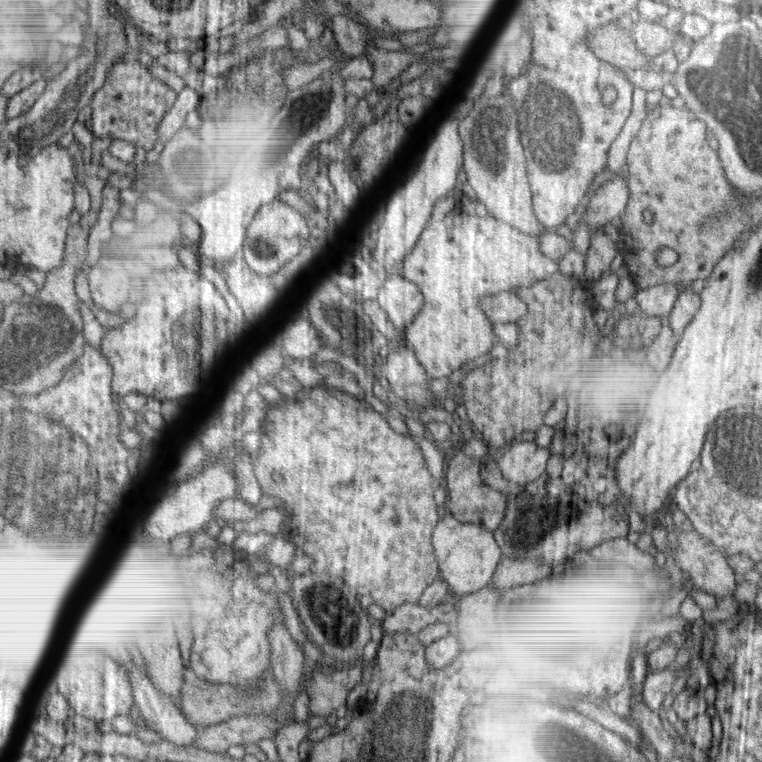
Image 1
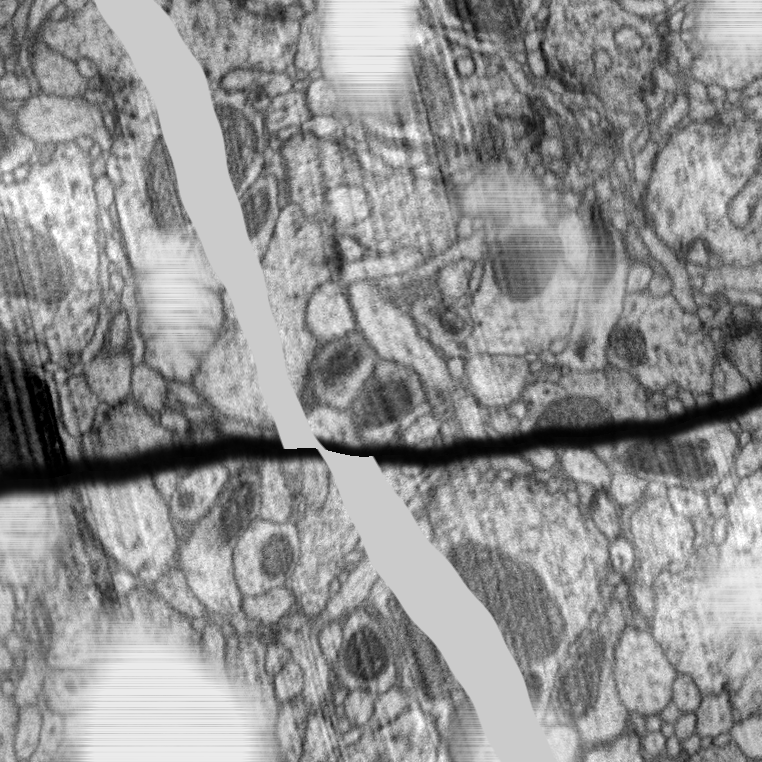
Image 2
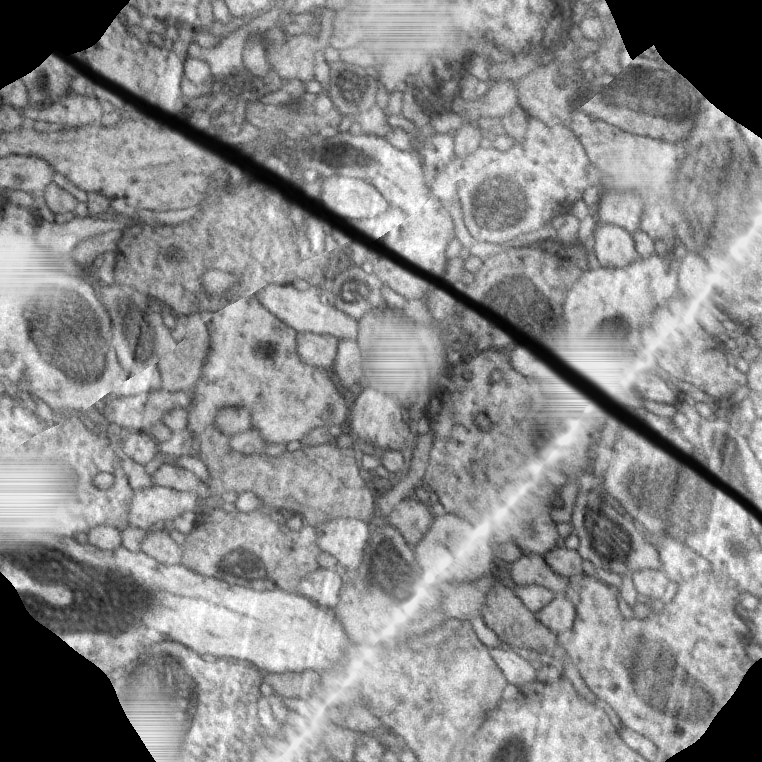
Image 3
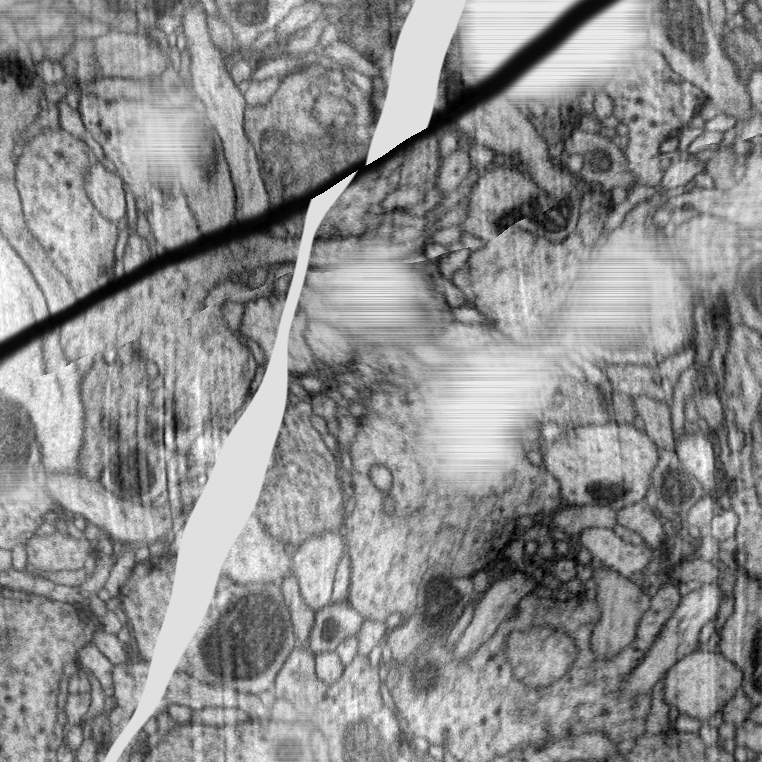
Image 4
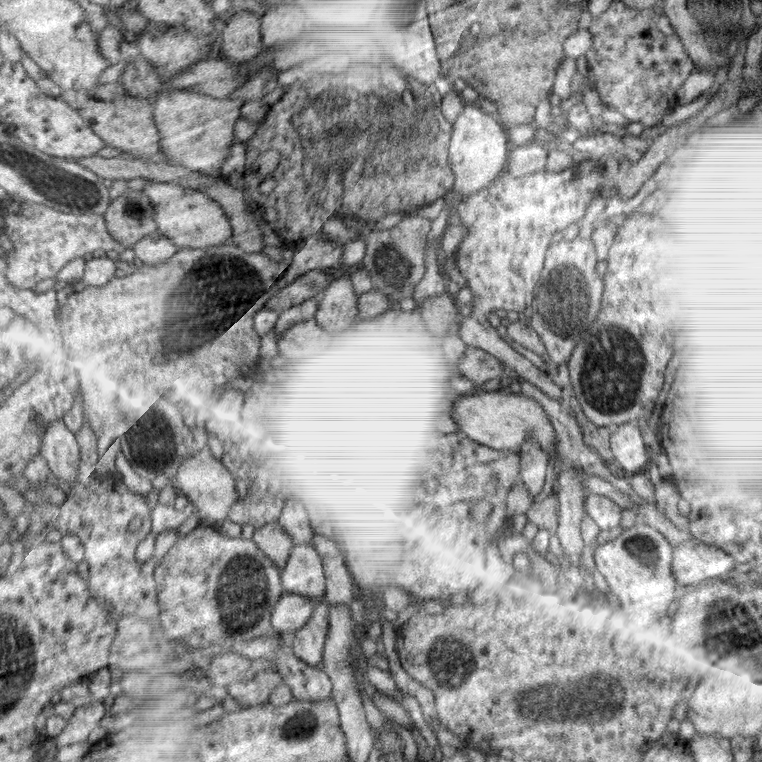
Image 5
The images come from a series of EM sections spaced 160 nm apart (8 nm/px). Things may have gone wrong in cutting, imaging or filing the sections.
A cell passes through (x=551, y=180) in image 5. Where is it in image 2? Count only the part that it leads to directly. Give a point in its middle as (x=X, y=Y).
(x=529, y=298)

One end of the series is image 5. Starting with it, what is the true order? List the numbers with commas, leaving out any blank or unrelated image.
5, 4, 1, 3, 2

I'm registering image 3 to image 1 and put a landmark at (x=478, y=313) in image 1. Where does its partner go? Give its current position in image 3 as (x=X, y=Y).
(x=274, y=400)

